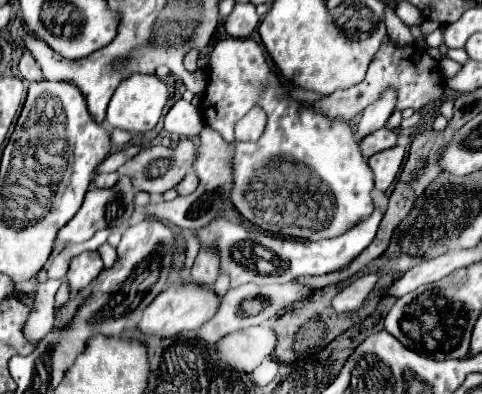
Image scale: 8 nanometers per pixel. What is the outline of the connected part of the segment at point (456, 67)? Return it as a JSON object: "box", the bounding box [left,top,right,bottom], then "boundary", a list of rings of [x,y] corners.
{"box":[439,58,462,77],"boundary":[[[443,58],[440,63],[439,63],[441,72],[444,76],[446,77],[452,77],[454,76],[456,73],[458,73],[461,68],[462,65],[449,59],[449,58]]]}

